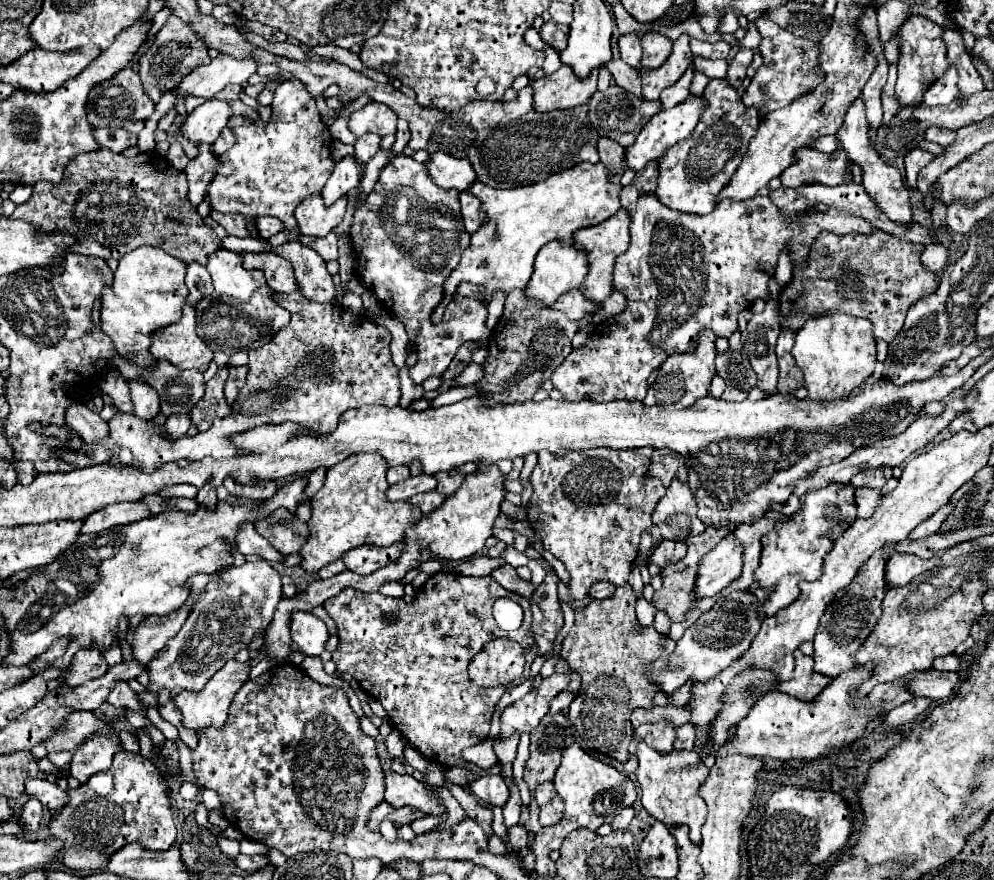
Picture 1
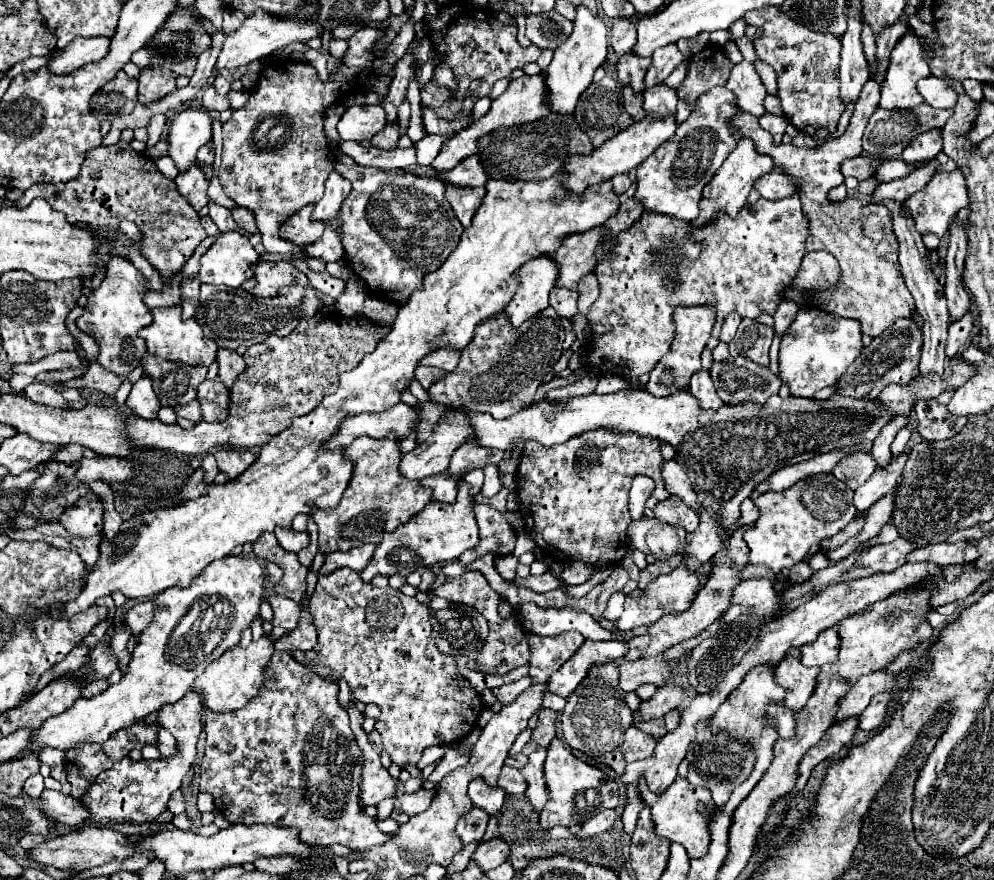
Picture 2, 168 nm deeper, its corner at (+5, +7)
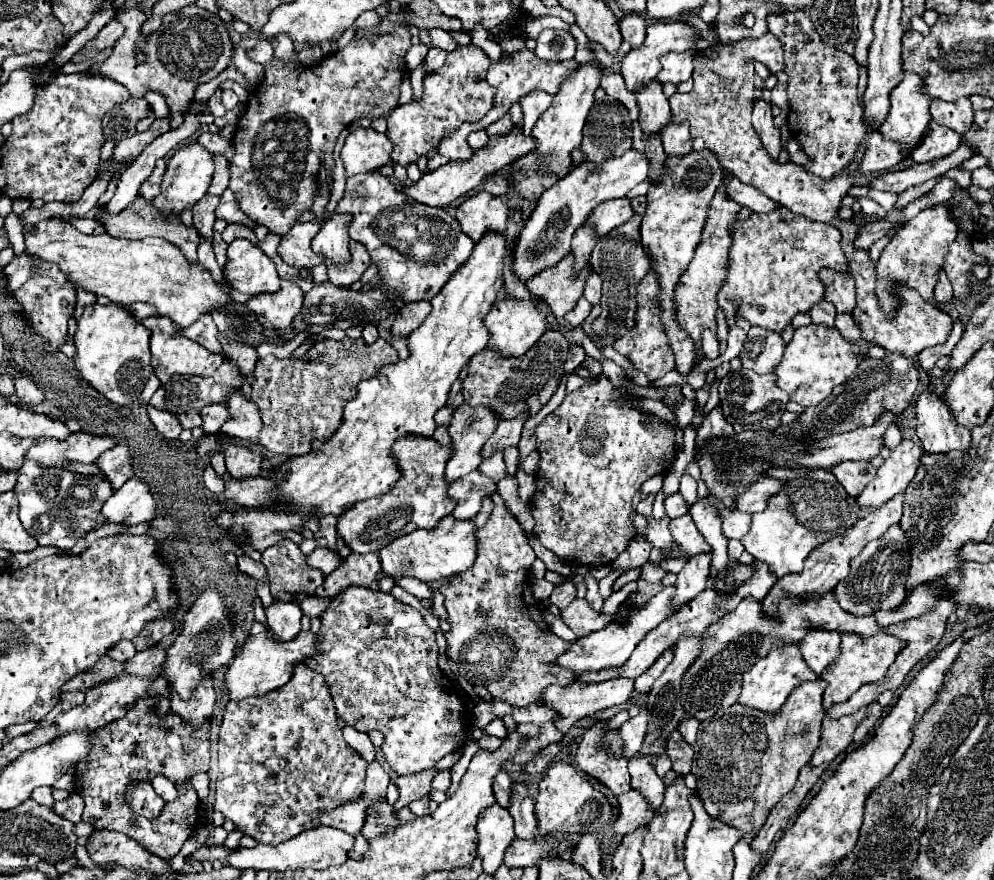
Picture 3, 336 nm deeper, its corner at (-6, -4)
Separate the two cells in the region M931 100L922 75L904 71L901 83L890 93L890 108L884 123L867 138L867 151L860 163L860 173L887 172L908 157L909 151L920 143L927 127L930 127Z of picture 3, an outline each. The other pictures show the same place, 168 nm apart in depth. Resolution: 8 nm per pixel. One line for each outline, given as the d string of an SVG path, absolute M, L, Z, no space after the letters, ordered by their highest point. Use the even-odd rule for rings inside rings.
M904 71L903 79L899 85L890 93L890 108L884 123L880 124L878 131L886 139L891 139L900 143L906 153L909 153L912 148L917 146L922 139L923 134L930 127L932 118L930 115L931 96L926 92L926 80L923 80L922 75Z
M874 131L867 138L867 151L860 163L860 173L887 172L897 163L908 157L903 146L891 139L886 139L881 131Z

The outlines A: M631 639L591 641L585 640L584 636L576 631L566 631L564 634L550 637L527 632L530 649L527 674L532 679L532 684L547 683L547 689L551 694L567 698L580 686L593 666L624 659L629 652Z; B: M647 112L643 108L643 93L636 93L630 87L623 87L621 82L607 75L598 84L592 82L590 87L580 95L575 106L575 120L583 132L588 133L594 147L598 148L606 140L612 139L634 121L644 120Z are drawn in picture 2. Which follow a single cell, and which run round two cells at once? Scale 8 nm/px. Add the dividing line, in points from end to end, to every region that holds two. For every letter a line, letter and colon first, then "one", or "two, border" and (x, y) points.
A: two, border (585, 640), (550, 677), (548, 682)
B: two, border (623, 87), (621, 89), (623, 107), (635, 120)

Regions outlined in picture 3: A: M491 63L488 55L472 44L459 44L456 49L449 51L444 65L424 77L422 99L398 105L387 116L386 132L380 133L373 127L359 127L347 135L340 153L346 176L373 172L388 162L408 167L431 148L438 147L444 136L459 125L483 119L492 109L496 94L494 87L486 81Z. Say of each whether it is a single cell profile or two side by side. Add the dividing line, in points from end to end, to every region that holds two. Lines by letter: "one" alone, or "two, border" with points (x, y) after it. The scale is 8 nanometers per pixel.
A: two, border (386, 131), (392, 143), (392, 151), (389, 156), (390, 161)

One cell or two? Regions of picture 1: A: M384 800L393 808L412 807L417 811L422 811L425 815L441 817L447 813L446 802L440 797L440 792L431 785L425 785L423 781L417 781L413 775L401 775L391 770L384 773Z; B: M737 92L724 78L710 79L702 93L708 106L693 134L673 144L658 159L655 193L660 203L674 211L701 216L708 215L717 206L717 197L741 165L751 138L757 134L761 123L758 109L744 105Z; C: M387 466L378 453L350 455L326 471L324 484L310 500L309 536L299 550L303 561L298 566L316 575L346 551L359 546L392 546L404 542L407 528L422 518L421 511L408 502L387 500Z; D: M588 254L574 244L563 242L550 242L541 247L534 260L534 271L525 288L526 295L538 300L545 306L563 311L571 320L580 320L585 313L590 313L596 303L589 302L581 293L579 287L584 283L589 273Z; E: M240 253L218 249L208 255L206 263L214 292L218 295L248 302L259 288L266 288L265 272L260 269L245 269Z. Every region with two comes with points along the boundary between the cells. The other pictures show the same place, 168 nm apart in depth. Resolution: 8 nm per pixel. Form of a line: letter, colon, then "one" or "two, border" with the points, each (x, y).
A: one
B: one
C: one
D: two, border (578, 288), (566, 290), (552, 305)
E: one

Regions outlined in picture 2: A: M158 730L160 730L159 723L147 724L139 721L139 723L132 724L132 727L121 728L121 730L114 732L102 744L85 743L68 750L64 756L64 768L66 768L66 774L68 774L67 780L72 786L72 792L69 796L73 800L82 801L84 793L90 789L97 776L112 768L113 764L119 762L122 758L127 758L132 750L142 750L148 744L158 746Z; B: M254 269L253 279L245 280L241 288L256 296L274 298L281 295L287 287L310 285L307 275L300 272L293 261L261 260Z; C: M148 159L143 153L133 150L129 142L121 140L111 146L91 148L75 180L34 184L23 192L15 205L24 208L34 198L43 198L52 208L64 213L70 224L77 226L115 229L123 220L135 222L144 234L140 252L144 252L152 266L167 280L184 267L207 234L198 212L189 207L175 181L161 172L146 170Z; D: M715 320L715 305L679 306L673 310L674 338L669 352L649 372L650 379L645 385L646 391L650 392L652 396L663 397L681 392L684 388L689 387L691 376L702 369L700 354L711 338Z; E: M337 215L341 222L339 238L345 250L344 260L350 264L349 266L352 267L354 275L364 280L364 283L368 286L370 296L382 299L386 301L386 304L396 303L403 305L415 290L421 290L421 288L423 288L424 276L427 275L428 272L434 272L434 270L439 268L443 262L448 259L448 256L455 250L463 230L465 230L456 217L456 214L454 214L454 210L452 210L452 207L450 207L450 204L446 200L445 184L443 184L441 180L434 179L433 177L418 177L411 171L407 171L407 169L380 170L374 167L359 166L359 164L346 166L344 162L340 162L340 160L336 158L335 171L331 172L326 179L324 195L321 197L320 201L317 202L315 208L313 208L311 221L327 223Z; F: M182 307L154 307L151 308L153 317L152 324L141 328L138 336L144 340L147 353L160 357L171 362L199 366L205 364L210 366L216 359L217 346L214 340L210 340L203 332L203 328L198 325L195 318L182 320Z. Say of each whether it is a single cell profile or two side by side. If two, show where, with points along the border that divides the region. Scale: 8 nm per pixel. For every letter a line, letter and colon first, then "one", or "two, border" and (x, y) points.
A: one
B: one
C: one
D: one
E: two, border (335, 171), (351, 183), (351, 190), (343, 200), (338, 210), (338, 215)
F: one

